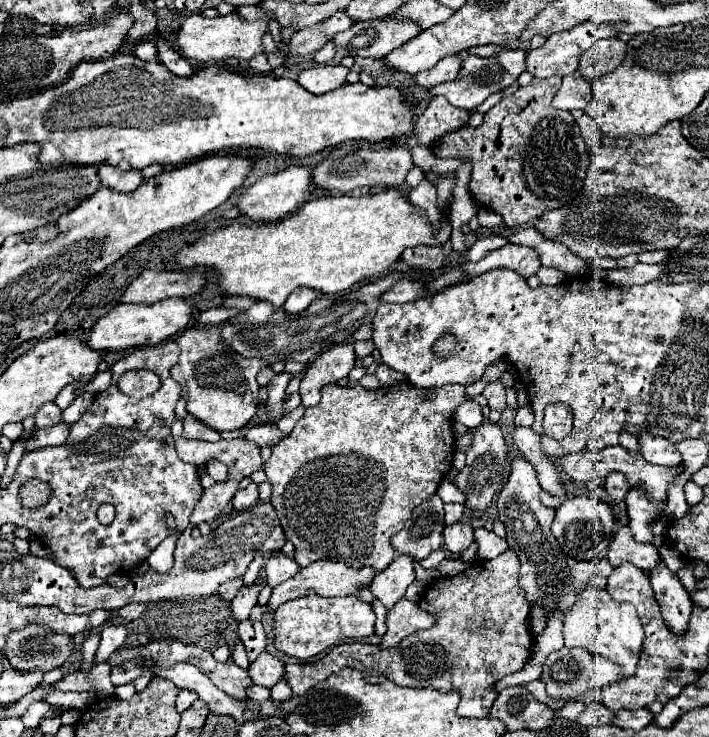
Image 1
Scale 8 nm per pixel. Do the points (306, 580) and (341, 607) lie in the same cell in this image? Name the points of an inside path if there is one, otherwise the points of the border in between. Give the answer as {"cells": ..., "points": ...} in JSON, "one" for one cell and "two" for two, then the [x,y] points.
{"cells":"two","points":[[275,610],[281,604],[295,598],[301,598],[301,596],[310,593],[310,591],[324,597],[354,595]]}

